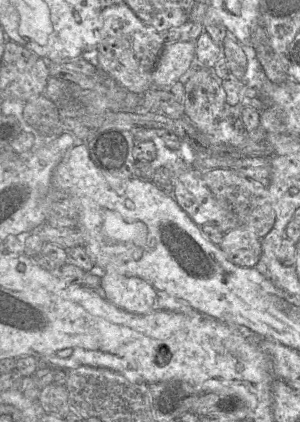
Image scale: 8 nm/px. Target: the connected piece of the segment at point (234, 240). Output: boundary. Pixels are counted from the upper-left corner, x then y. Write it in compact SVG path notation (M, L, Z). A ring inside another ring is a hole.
M245 229L227 231L218 246L228 260L240 267L254 267L260 259L261 239Z

